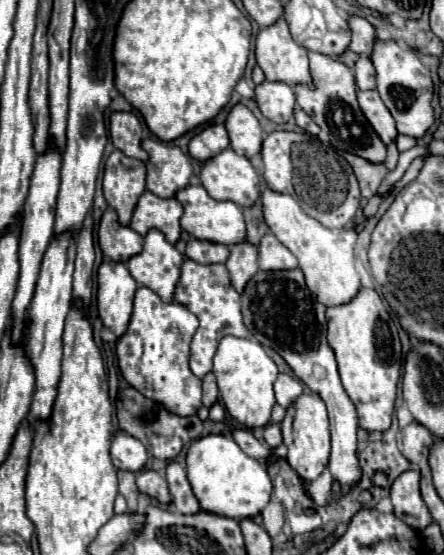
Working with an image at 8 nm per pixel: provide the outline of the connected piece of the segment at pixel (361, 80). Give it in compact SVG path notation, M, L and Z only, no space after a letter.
M360 55L354 67L354 75L356 75L356 85L358 89L374 89L374 67L372 61L366 55Z

